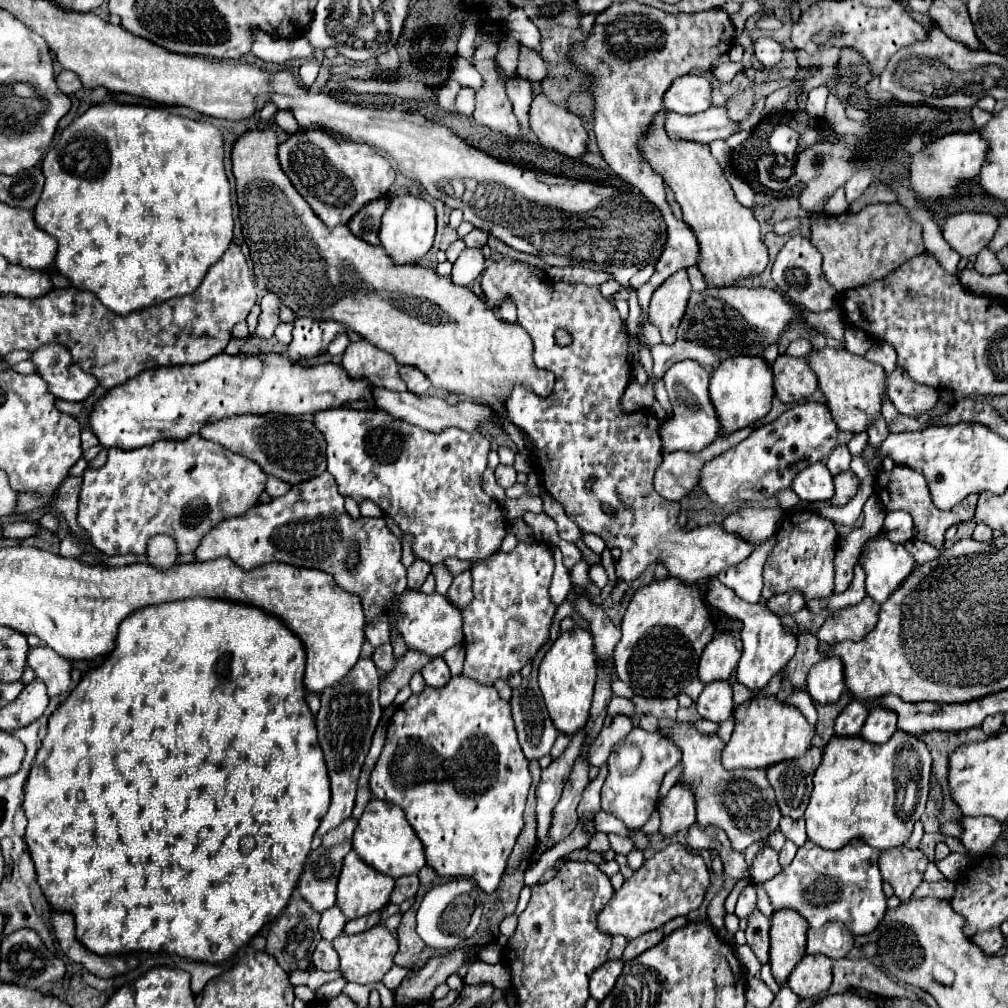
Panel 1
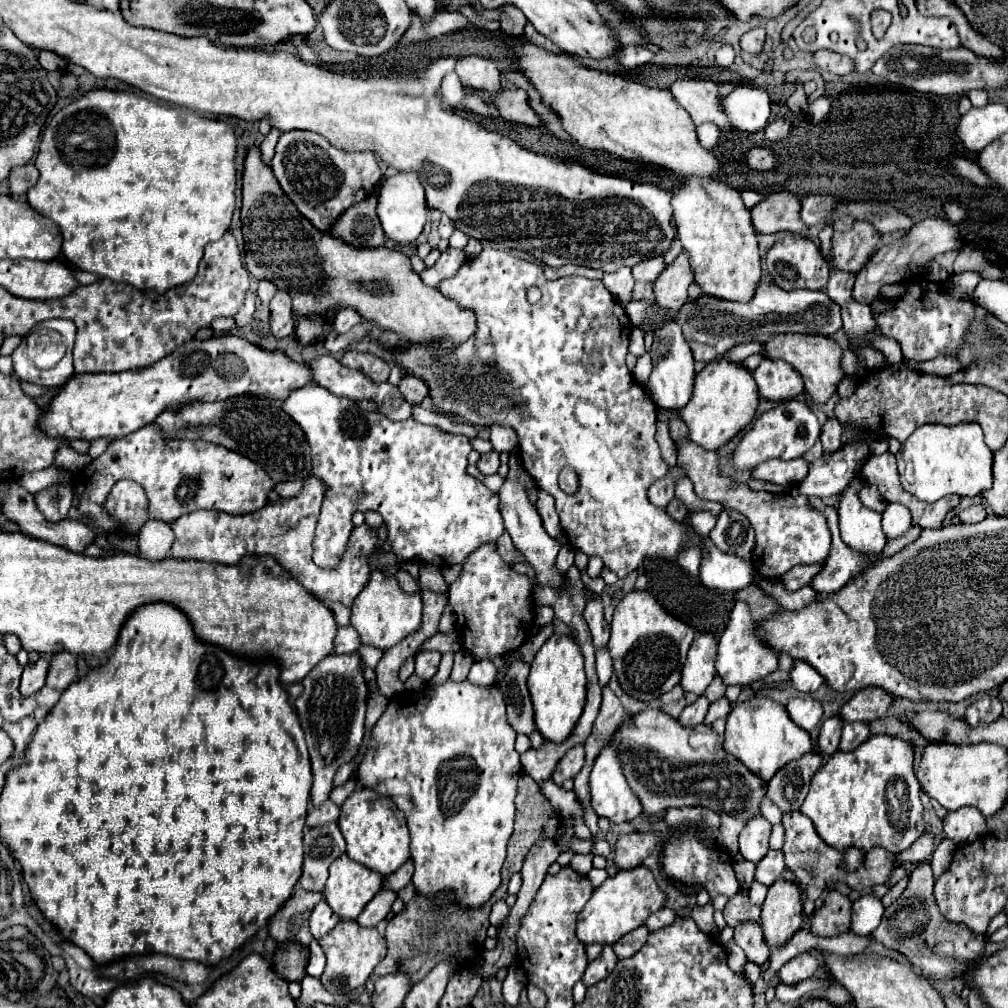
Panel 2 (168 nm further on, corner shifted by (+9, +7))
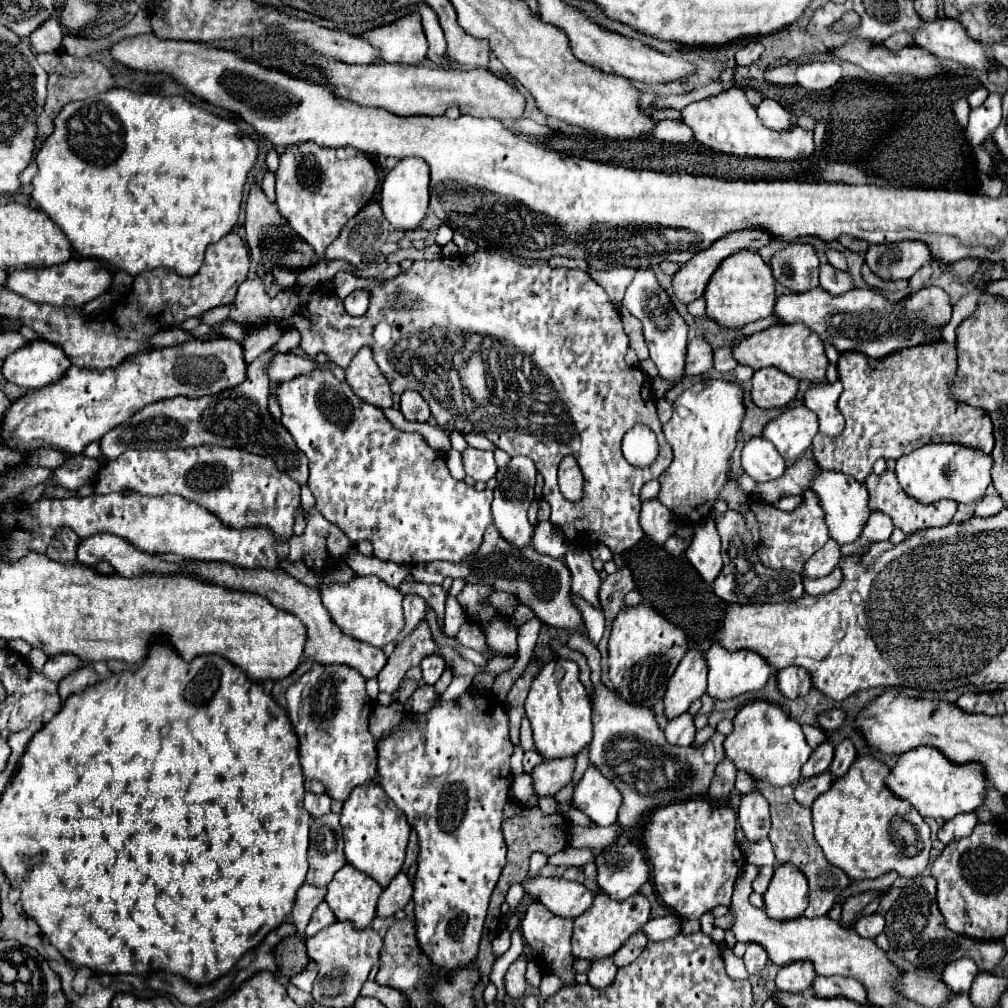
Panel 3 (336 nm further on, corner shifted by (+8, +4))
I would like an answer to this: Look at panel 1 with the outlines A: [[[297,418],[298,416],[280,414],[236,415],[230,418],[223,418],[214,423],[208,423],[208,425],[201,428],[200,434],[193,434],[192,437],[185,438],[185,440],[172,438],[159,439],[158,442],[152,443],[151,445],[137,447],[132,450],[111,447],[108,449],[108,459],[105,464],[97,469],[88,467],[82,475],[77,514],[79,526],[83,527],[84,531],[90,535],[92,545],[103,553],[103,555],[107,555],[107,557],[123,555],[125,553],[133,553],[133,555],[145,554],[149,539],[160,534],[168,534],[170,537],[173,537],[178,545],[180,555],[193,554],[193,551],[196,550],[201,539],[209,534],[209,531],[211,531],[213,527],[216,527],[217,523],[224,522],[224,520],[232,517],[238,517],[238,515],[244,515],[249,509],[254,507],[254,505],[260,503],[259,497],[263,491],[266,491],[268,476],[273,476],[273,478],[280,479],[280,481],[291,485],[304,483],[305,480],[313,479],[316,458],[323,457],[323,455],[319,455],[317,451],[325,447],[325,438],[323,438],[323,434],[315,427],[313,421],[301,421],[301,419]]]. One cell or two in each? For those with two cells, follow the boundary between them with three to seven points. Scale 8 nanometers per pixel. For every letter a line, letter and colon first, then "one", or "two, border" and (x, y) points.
A: two, border (200, 433), (203, 437), (221, 444), (226, 449), (242, 454), (252, 460), (268, 475)

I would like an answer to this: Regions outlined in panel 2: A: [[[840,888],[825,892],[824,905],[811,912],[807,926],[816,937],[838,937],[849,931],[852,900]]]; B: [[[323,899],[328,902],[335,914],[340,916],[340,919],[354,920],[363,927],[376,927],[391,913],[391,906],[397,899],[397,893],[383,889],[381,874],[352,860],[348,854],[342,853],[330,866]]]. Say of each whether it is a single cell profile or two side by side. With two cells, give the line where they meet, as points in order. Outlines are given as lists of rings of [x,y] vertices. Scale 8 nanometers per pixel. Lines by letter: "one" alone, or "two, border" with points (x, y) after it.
A: one
B: two, border (383, 889), (361, 910), (355, 918), (356, 920)

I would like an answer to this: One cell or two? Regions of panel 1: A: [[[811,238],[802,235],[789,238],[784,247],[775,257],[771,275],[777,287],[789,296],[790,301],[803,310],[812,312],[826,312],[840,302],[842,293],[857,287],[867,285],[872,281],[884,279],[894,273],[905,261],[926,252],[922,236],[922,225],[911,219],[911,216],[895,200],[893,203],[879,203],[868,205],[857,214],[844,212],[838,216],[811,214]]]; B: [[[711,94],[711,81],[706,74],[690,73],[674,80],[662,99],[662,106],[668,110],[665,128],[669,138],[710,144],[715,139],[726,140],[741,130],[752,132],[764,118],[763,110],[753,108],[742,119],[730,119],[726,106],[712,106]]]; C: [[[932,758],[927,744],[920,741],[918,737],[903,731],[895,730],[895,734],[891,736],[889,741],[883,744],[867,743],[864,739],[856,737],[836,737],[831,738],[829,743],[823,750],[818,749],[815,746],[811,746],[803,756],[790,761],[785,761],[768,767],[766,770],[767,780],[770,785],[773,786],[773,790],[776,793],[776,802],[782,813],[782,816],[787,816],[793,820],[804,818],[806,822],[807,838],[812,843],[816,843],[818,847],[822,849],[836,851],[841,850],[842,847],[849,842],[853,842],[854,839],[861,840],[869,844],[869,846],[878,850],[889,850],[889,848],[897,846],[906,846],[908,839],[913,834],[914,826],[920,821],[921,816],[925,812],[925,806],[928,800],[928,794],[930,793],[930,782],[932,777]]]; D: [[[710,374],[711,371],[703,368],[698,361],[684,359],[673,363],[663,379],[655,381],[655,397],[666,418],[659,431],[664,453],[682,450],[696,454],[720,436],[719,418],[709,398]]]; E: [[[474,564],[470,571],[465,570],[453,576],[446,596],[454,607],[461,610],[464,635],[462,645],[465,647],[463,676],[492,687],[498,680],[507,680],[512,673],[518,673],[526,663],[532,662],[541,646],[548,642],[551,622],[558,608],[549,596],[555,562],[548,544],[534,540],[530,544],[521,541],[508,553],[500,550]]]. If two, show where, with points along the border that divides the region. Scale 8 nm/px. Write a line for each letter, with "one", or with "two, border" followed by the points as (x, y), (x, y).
A: two, border (810, 239), (810, 242), (822, 257), (821, 269), (824, 278), (841, 294)
B: two, border (712, 106), (695, 114), (681, 114), (668, 111)
C: two, border (823, 750), (821, 760), (813, 773), (813, 785), (803, 813), (804, 817)
D: two, border (663, 380), (672, 409), (672, 414), (666, 418)
E: two, border (470, 571), (472, 598), (461, 610)

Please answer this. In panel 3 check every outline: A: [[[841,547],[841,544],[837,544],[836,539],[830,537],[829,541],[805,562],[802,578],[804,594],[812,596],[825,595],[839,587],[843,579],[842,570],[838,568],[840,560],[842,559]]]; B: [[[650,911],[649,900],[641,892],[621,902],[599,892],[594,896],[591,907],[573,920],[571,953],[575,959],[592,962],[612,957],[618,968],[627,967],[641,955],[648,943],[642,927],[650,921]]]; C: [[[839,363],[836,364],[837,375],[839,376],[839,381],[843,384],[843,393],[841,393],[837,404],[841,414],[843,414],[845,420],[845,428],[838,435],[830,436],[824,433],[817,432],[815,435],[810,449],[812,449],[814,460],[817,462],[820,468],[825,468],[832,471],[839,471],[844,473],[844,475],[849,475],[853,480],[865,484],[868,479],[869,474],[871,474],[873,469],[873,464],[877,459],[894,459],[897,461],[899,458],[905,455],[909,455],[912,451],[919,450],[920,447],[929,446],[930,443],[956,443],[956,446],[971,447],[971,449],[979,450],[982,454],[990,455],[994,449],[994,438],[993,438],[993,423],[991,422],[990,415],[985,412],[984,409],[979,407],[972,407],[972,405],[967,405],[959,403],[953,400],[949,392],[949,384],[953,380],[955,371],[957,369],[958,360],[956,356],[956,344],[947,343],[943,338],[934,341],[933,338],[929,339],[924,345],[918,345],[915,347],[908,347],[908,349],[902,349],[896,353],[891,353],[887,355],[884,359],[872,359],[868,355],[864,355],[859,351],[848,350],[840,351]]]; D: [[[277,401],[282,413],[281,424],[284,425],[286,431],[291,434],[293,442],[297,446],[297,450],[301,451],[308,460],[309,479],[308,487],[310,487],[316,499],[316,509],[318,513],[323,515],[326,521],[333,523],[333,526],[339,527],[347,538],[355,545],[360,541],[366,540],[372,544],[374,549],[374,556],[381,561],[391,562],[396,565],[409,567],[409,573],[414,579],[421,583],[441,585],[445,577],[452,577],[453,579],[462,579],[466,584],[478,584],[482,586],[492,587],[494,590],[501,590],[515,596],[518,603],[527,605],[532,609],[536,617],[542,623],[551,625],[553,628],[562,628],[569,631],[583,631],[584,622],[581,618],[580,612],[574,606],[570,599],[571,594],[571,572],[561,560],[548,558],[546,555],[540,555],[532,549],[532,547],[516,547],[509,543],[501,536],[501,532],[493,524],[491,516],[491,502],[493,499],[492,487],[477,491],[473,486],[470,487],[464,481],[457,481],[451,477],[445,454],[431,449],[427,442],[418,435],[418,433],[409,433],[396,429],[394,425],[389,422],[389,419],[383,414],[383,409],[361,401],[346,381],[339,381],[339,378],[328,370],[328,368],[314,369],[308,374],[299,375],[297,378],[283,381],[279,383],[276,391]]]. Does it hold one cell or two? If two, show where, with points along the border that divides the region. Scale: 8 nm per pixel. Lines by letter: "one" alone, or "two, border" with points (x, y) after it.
A: two, border (837, 568), (824, 576), (803, 577)
B: two, border (641, 930), (637, 930), (612, 956)
C: one
D: two, border (492, 524), (484, 531), (477, 549), (458, 562), (421, 562), (409, 567)

